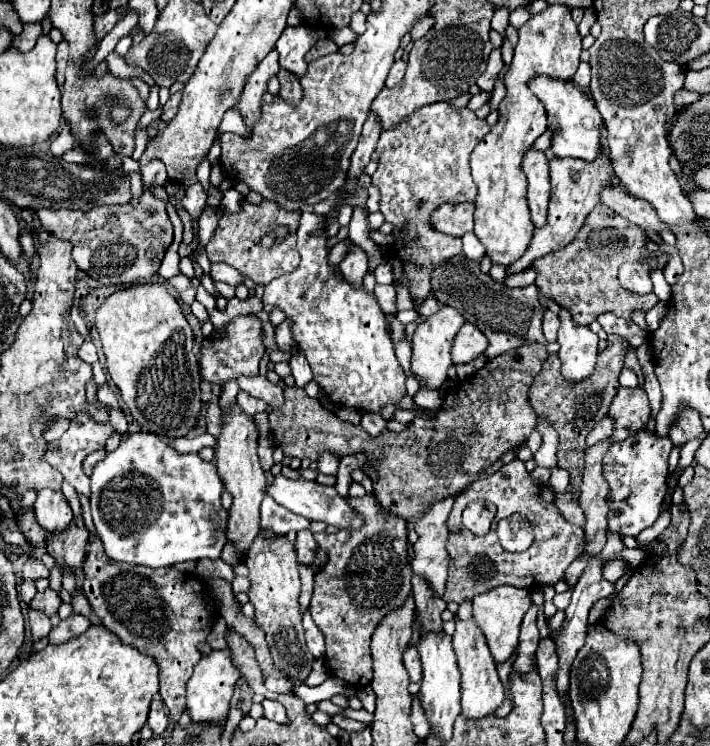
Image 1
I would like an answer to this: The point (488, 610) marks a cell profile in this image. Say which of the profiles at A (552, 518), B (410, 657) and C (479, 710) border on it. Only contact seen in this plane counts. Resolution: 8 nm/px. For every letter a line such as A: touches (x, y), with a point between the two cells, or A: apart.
A: touches (502, 586)
B: apart
C: touches (485, 640)

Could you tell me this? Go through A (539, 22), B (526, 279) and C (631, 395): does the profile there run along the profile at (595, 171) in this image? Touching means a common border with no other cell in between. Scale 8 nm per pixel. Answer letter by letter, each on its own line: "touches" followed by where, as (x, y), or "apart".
A: touches (525, 251)
B: touches (520, 271)
C: apart

